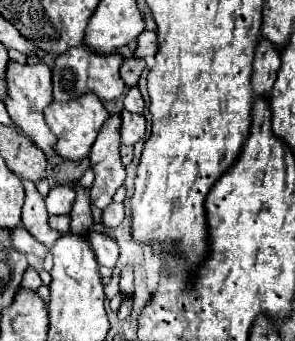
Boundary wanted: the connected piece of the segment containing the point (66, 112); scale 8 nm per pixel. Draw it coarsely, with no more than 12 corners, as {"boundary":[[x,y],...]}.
{"boundary":[[95,95],[51,103],[55,155],[89,155],[107,109]]}

